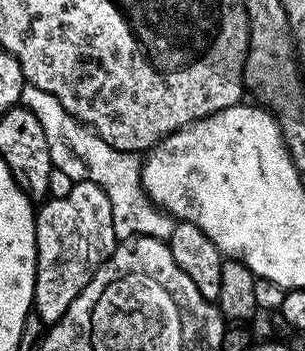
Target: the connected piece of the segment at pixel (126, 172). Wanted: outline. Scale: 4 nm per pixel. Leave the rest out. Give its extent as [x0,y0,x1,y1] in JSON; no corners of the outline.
[20,84,174,240]

